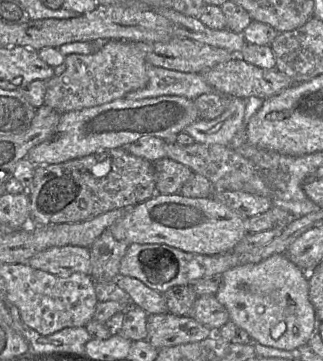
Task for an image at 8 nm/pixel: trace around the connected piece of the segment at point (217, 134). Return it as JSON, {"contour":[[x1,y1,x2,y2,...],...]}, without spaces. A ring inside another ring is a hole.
{"contour":[[224,95,227,108,218,118,213,120,199,119,184,128,198,143,232,146,236,134,244,126,246,99]]}

